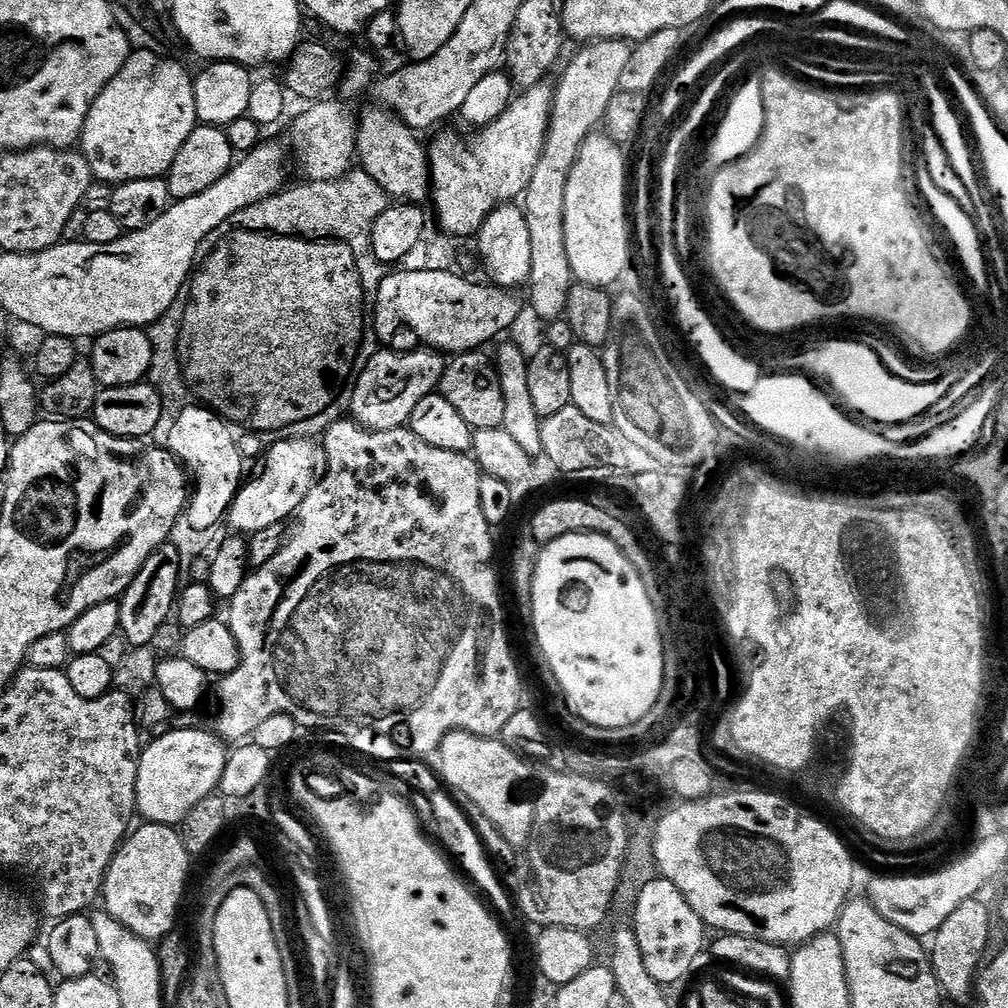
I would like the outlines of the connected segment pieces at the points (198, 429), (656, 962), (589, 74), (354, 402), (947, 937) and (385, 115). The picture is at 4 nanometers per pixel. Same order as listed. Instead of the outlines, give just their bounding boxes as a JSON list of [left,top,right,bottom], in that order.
[[168,404,244,570],[634,878,706,986],[522,39,633,322],[351,348,447,431],[930,899,990,1002],[356,107,430,205]]

